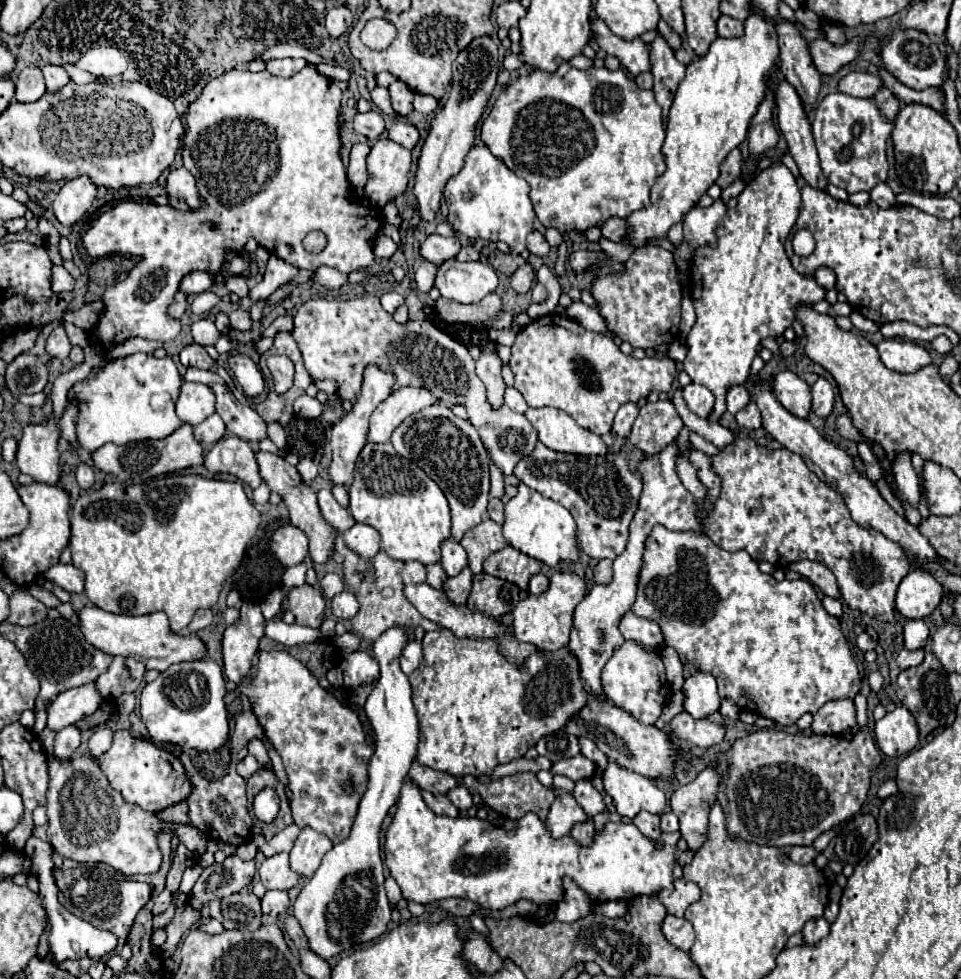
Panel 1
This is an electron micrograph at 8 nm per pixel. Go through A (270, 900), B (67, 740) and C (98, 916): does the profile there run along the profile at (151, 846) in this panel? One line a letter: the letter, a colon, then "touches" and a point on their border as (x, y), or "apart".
A: apart
B: touches (62, 759)
C: touches (111, 867)

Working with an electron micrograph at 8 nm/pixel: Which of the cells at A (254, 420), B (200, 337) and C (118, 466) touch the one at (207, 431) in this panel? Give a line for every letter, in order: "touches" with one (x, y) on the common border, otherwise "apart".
A: touches (222, 420)
B: apart
C: touches (196, 439)

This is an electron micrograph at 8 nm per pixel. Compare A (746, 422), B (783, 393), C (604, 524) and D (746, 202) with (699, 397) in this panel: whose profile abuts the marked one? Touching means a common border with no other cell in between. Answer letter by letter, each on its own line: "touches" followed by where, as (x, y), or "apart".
A: apart
B: apart
C: apart
D: touches (711, 391)

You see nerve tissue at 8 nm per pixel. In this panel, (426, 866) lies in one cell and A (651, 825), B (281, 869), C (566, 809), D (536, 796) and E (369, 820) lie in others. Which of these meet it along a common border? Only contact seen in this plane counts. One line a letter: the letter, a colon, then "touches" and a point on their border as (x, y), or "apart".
A: touches (647, 835)
B: apart
C: touches (551, 834)
D: touches (534, 812)
E: touches (383, 854)

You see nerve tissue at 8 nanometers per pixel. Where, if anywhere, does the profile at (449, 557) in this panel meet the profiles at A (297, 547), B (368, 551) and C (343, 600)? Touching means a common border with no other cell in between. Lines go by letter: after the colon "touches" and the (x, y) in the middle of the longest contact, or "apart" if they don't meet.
A: apart
B: apart
C: apart

